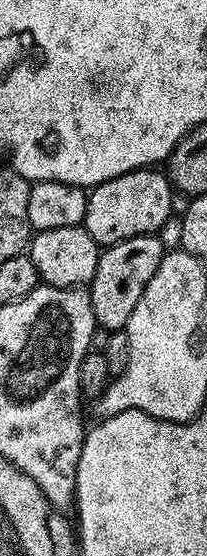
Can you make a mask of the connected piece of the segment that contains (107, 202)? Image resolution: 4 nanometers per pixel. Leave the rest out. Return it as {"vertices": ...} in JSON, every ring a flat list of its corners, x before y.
{"vertices":[[154,167,121,174,90,189,82,227,101,246,125,242,125,238,137,238,141,234,158,233,166,220,173,216,171,192,173,185,170,179]]}

